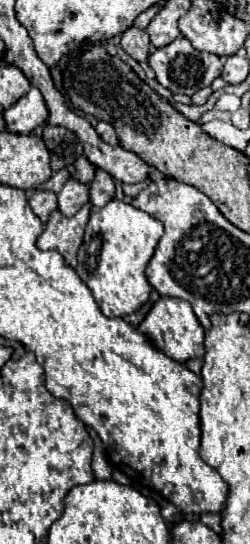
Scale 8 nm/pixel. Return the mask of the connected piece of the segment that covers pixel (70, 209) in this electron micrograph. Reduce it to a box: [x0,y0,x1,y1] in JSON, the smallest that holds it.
[58,178,88,216]

